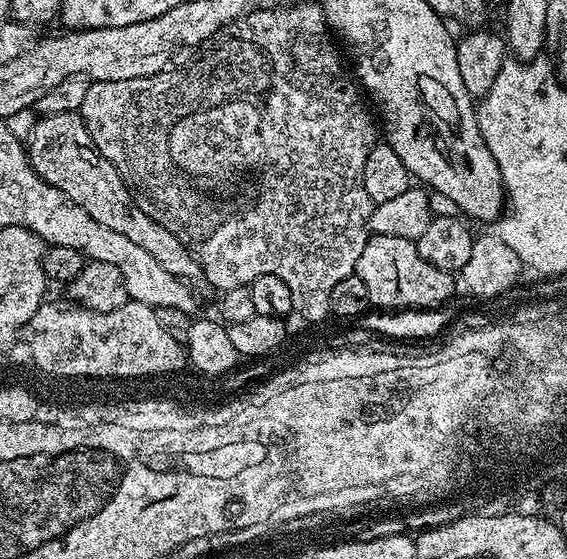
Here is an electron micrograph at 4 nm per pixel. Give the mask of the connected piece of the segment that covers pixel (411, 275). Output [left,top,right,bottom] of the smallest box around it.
[355,235,457,310]

